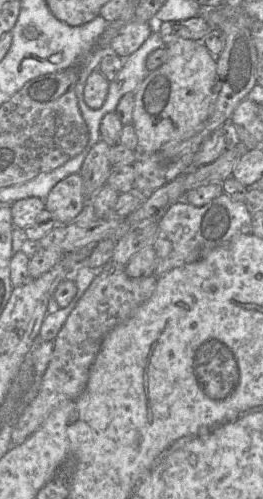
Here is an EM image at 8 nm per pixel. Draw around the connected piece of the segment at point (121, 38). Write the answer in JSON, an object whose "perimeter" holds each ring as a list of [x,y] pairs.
{"perimeter":[[[132,20],[112,39],[109,51],[125,59],[134,53],[149,37],[151,26],[147,22]]]}

